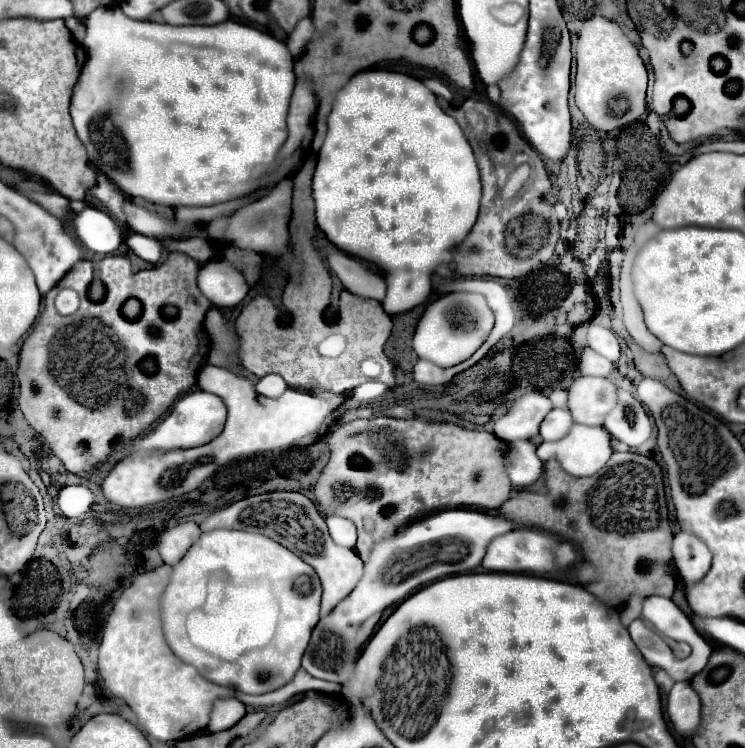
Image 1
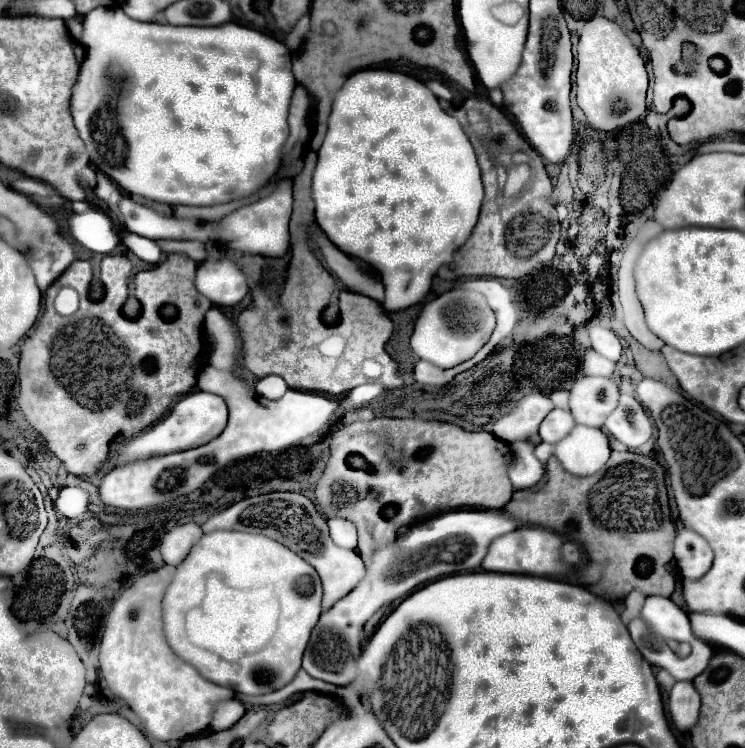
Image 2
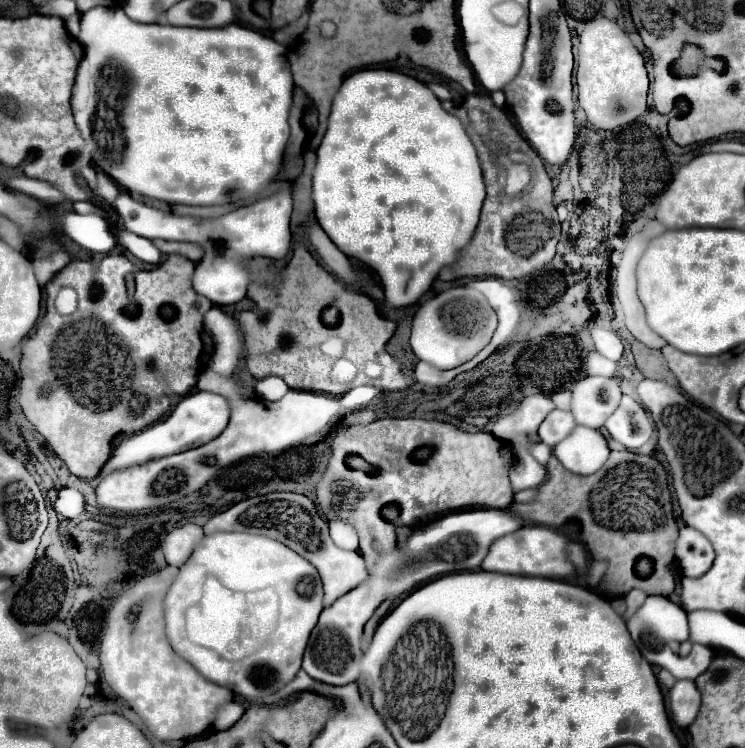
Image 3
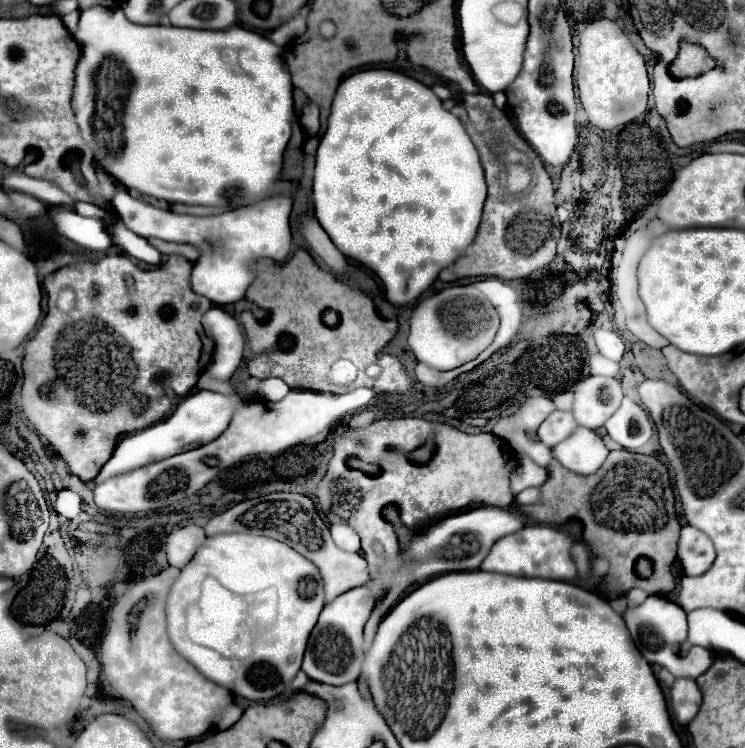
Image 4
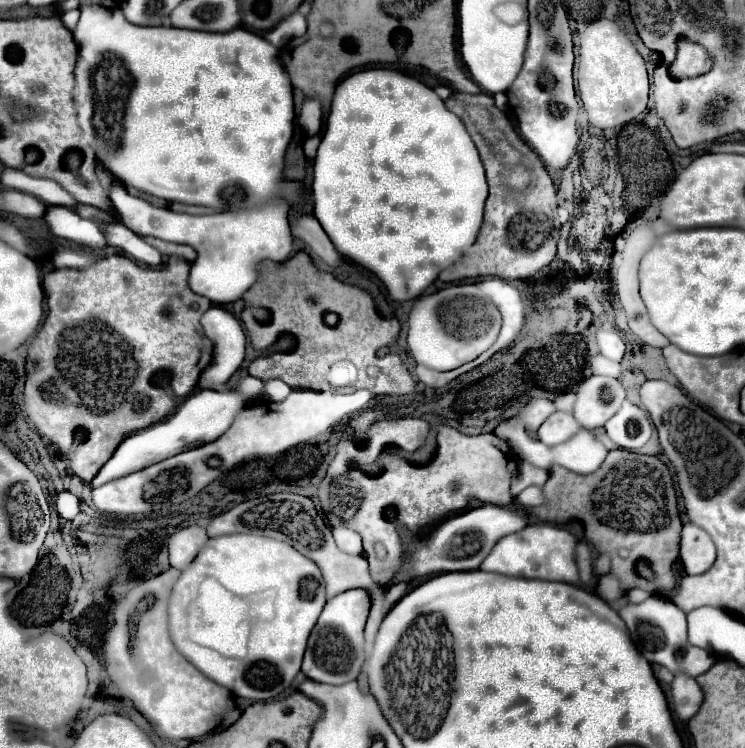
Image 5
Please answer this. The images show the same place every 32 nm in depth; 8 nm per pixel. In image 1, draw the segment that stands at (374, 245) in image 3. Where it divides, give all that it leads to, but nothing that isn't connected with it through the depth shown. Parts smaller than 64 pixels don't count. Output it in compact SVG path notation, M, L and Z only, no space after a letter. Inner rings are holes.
M364 70L354 74L348 84L336 94L332 112L328 116L328 134L326 140L318 152L318 164L314 172L314 182L312 182L312 197L316 202L316 216L318 216L318 226L326 234L326 238L336 244L342 252L358 256L366 262L376 264L384 272L384 280L388 284L386 298L382 302L384 310L388 314L400 314L406 310L412 310L414 306L420 306L426 302L430 294L430 274L424 272L414 272L414 270L384 270L388 264L400 264L400 268L438 268L446 258L450 258L450 252L464 242L464 238L470 234L472 226L476 224L478 218L478 208L482 200L482 184L480 184L480 170L472 152L470 142L466 140L462 128L458 122L448 116L436 102L436 96L416 78L400 74L400 72L390 72L390 70Z

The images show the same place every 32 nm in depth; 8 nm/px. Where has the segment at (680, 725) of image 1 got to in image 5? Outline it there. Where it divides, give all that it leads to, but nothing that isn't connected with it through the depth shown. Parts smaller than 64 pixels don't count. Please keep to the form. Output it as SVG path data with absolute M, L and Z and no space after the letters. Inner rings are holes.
M678 672L672 682L672 698L674 698L674 708L680 720L690 720L700 704L702 704L702 688L698 686L696 678Z

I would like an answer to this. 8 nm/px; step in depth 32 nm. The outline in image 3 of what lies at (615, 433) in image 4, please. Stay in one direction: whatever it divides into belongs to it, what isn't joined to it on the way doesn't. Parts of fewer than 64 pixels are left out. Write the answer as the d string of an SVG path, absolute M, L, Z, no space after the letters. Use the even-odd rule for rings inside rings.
M630 396L622 398L618 410L606 420L604 426L610 436L624 444L628 450L636 450L646 444L654 432L654 420Z

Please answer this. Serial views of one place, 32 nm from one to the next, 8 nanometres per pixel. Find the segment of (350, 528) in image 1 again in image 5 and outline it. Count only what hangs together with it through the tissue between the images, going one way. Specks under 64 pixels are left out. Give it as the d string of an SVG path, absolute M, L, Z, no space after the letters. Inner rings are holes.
M346 526L332 528L332 534L334 534L334 540L336 540L336 544L338 544L338 548L342 552L352 554L352 556L360 556L362 554L362 540L350 528L346 528Z

